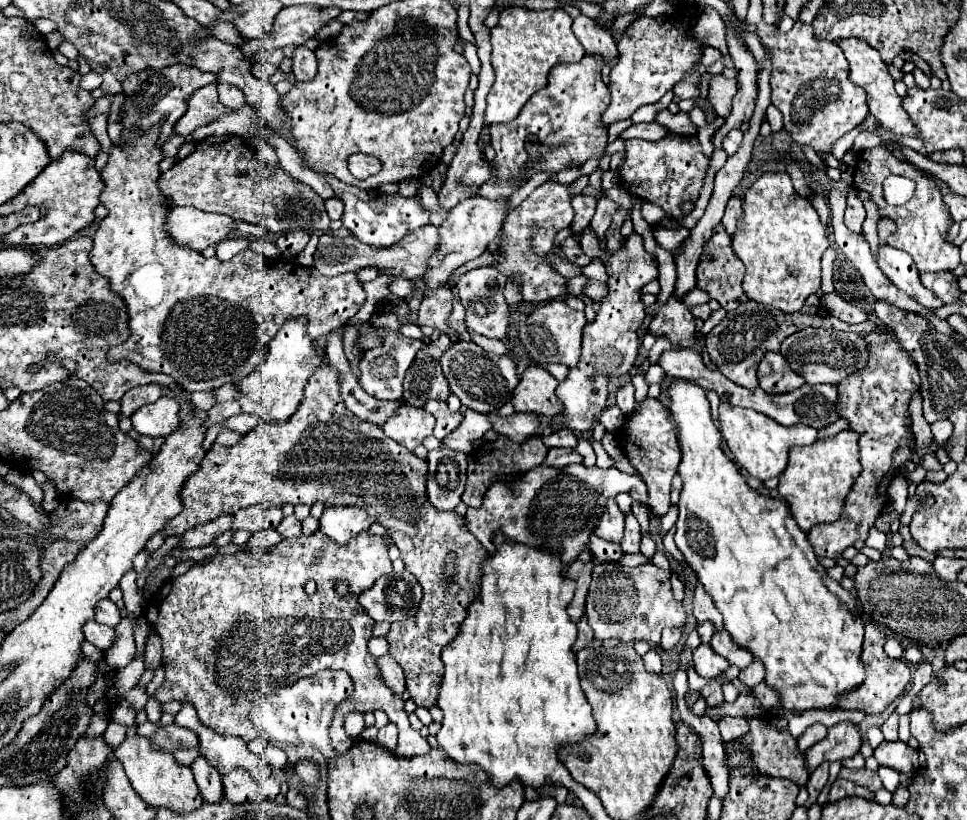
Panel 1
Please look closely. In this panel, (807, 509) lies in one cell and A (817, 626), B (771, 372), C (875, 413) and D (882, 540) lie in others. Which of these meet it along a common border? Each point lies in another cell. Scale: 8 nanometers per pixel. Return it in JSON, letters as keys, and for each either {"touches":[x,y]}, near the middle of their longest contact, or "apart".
{"A":{"touches":[793,515]},"B":"apart","C":{"touches":[851,486]},"D":"apart"}

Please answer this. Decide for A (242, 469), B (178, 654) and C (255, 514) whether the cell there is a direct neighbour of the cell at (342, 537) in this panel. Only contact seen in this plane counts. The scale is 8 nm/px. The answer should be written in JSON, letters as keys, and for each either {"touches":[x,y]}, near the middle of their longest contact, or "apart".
{"A":{"touches":[354,506]},"B":{"touches":[337,542]},"C":"apart"}

